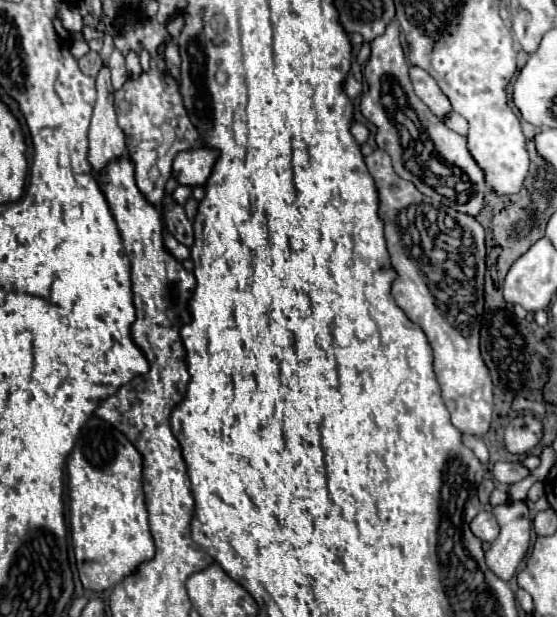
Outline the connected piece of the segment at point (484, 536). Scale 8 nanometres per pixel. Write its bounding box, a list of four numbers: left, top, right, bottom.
[471,511,499,543]

